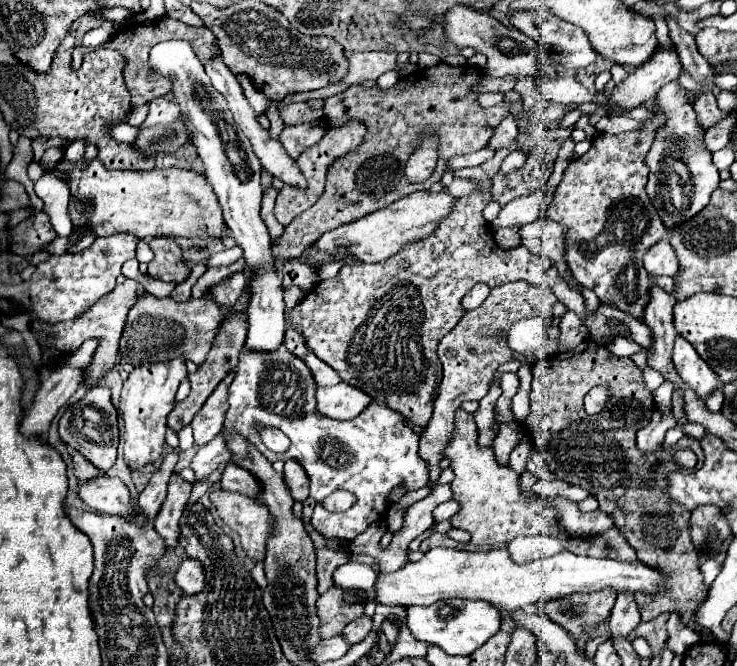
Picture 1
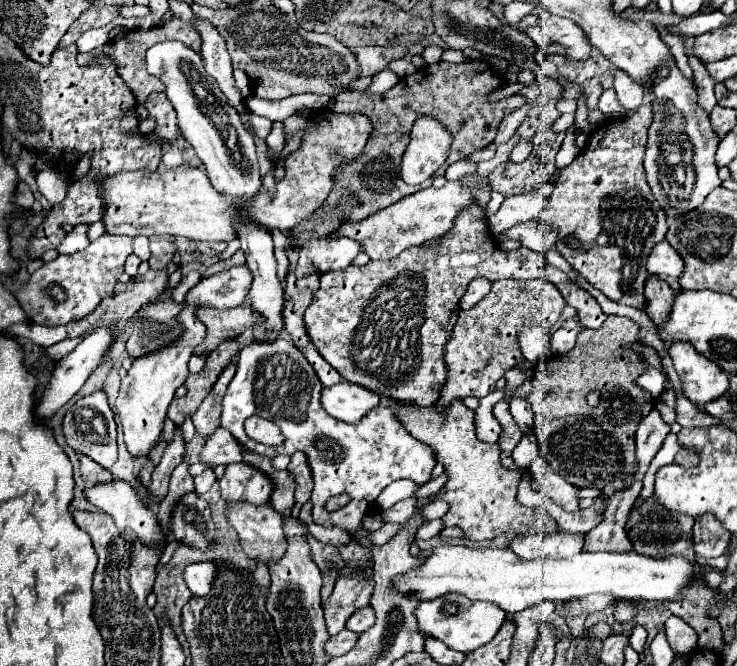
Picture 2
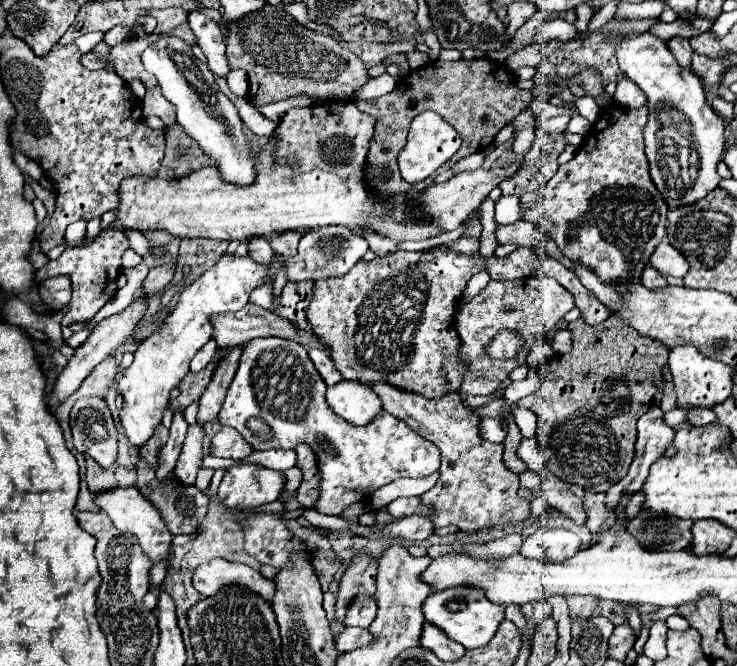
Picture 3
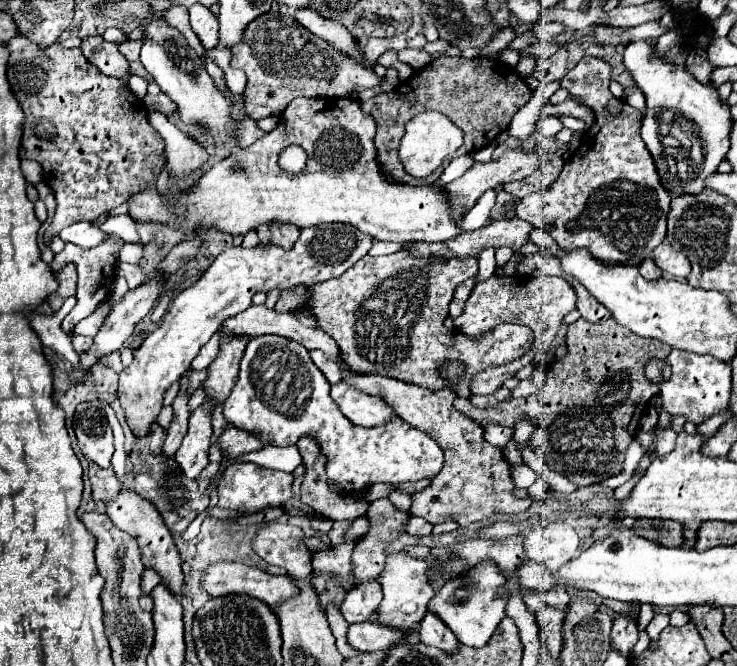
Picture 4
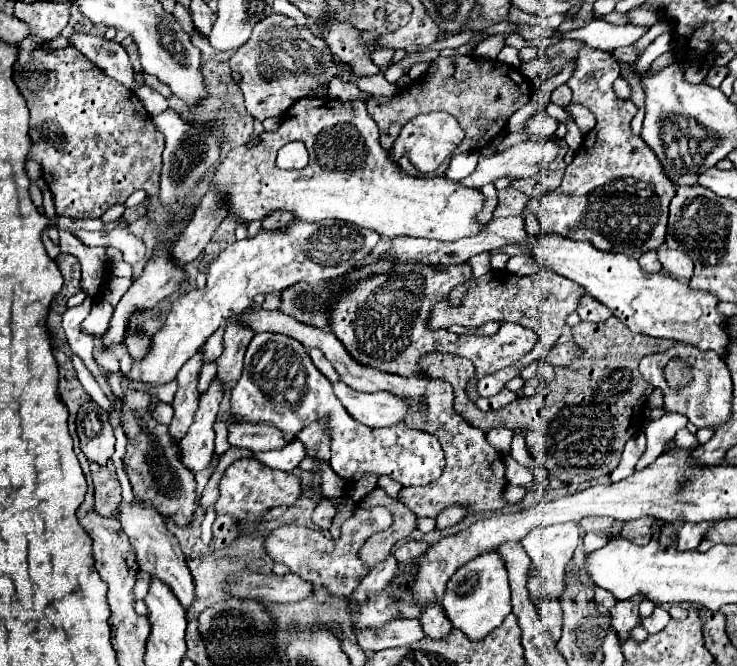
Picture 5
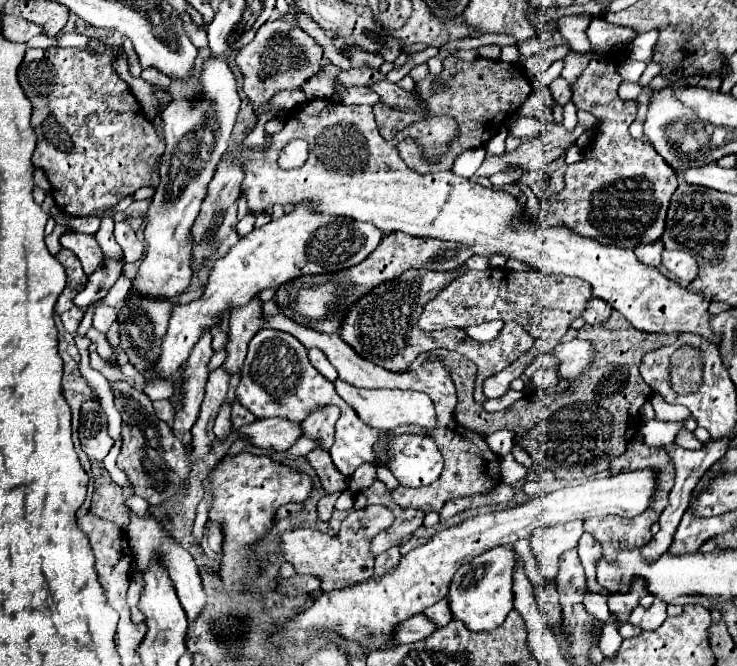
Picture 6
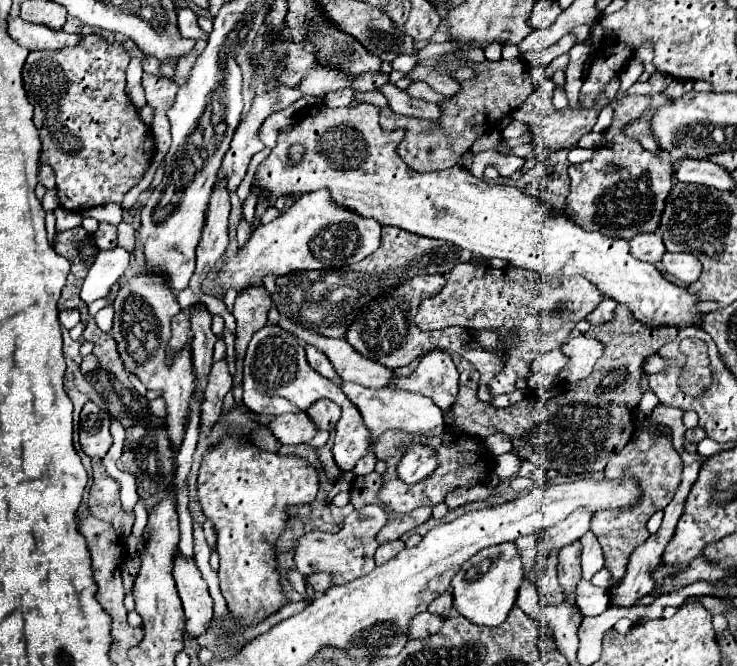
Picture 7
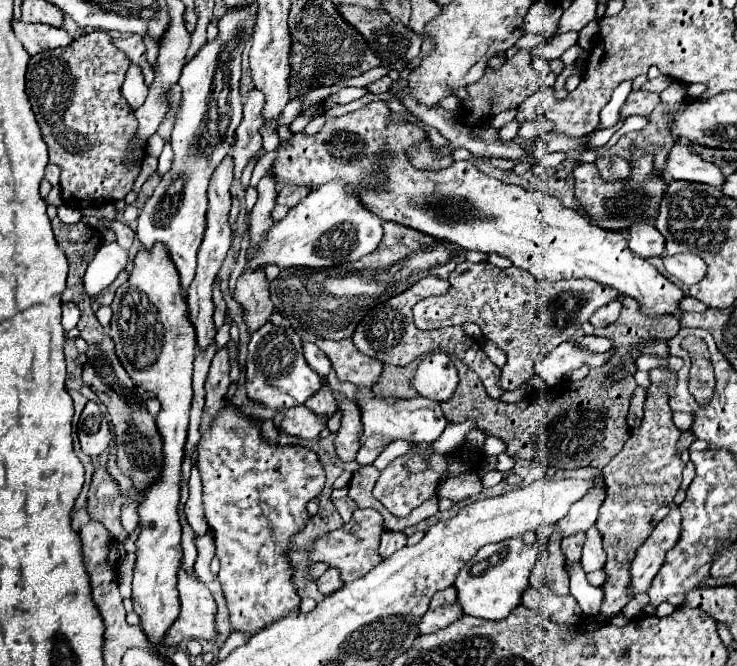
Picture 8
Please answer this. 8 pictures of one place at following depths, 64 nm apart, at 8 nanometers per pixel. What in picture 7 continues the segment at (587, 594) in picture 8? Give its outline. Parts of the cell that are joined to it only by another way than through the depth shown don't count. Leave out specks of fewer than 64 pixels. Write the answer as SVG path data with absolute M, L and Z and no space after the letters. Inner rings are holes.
M580 580L576 588L576 604L584 616L600 616L608 608L608 590L596 588L594 584Z

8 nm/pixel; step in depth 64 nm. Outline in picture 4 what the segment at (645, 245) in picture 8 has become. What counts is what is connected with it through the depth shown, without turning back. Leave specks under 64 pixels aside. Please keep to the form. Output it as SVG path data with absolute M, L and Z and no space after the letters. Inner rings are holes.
M644 260L644 262L642 262L642 266L640 266L640 274L642 274L646 280L656 280L656 278L662 278L660 268L658 268L652 260Z

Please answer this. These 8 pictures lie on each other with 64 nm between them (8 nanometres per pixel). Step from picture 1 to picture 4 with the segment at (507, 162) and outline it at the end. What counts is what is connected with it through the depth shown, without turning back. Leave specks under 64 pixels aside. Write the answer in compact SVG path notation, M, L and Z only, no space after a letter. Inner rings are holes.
M550 82L550 84L540 84L538 90L534 90L534 96L530 98L530 102L516 112L516 116L512 118L510 126L508 126L508 132L510 136L518 138L520 142L528 140L534 132L534 126L536 126L536 120L540 116L540 108L546 100L550 100L550 96L560 88L560 82Z

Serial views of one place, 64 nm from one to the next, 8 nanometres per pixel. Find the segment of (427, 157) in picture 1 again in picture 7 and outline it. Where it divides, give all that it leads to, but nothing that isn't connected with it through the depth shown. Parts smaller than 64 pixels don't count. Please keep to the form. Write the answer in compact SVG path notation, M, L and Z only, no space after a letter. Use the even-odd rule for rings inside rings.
M314 104L302 114L298 114L294 128L278 134L276 148L272 154L256 168L256 178L252 180L252 188L258 190L258 196L280 198L280 196L294 196L300 198L302 194L314 192L318 188L328 188L330 200L336 206L348 208L364 218L374 218L380 226L396 226L406 232L448 240L460 248L470 250L474 256L480 258L504 258L516 268L534 270L546 278L554 276L584 276L592 284L604 292L604 296L616 300L618 304L626 304L632 316L646 324L646 326L700 326L702 312L696 308L696 296L688 294L686 288L672 284L666 280L654 264L636 260L630 250L628 242L612 240L602 236L600 232L586 232L578 224L574 224L568 216L552 216L538 198L522 194L518 188L500 186L496 182L478 180L470 172L462 170L460 166L420 174L406 166L406 162L398 156L396 146L404 140L406 130L384 132L378 126L378 108L372 104L358 104L358 106L344 106L344 108L328 108L326 104ZM292 144L304 144L304 160L298 166L286 164L286 154Z

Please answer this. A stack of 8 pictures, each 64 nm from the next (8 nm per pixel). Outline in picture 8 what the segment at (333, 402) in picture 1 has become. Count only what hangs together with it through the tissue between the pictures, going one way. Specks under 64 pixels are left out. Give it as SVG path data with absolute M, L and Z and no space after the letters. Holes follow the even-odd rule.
M358 388L356 390L356 402L362 412L362 424L364 424L364 434L360 438L360 452L356 462L360 466L370 466L378 454L394 440L402 438L408 442L434 442L442 434L442 428L448 426L448 420L442 414L442 408L438 402L424 398L424 396L414 396L414 398L386 398L386 396L374 396L370 388Z

